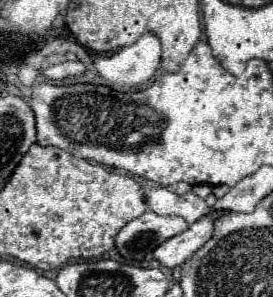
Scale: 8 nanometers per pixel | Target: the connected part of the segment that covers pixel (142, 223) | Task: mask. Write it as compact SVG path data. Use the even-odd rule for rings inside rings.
M146 210L140 218L128 222L116 236L116 248L128 262L140 262L168 238L184 232L186 220L180 216L158 216Z

